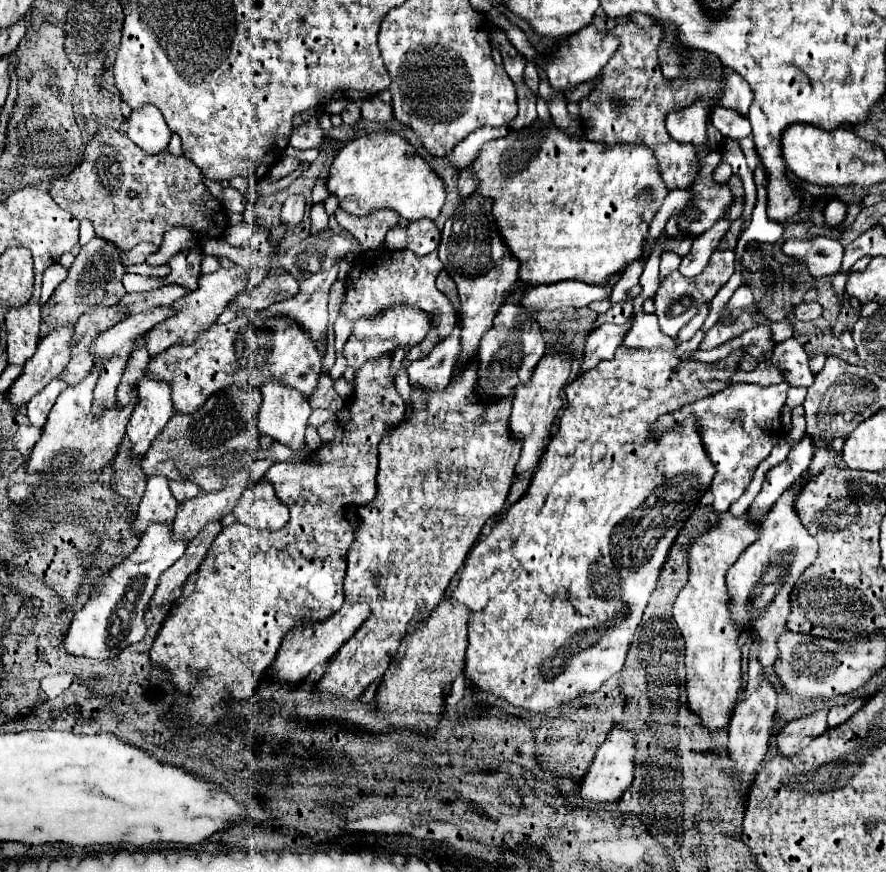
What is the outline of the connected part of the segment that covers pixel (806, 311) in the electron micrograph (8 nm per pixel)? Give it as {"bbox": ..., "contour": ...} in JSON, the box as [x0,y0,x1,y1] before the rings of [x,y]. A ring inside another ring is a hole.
{"bbox":[794,302,823,321],"contour":[[[818,302],[801,303],[794,309],[794,314],[801,321],[813,321],[822,315],[823,309]]]}

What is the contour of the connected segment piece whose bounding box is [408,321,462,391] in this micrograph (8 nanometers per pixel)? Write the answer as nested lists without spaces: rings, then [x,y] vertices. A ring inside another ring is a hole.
[[[458,321],[448,339],[436,345],[436,349],[432,349],[428,357],[412,361],[412,365],[408,367],[412,387],[426,387],[440,391],[450,383],[450,377],[456,367],[456,357],[460,353],[460,331],[462,323]]]

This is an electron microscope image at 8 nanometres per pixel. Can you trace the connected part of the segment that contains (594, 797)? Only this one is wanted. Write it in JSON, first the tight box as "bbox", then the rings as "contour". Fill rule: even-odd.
{"bbox":[582,725,636,805],"contour":[[[614,725],[612,731],[608,733],[606,741],[600,745],[588,773],[584,775],[584,781],[582,781],[582,797],[596,805],[596,803],[610,803],[610,801],[618,801],[624,791],[630,787],[632,779],[634,779],[634,769],[636,769],[636,763],[634,763],[634,757],[636,757],[636,733],[624,725]]]}

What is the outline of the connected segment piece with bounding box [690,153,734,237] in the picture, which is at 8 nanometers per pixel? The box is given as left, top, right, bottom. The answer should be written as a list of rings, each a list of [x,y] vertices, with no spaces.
[[[720,153],[704,155],[704,159],[700,159],[700,177],[696,177],[690,187],[694,191],[694,205],[704,213],[704,219],[700,219],[700,223],[692,223],[690,235],[694,237],[710,229],[718,219],[722,219],[734,201],[728,185],[720,185],[712,179],[712,171],[718,163]]]

